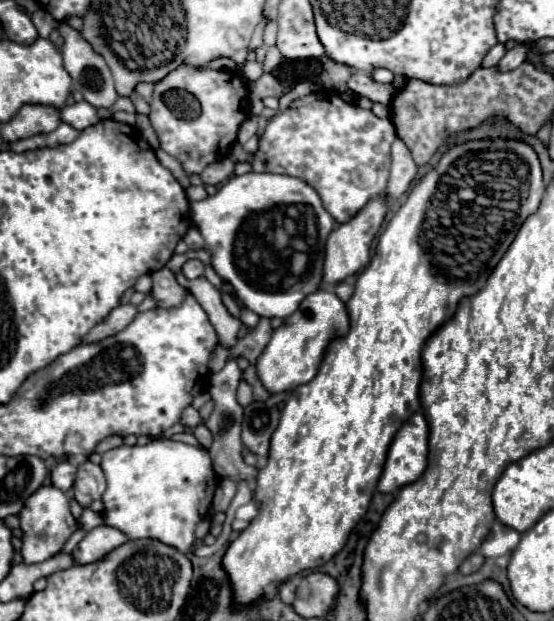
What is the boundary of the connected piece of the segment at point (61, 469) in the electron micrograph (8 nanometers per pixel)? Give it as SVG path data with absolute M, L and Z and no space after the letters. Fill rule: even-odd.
M70 460L58 462L52 470L52 484L58 486L60 490L64 490L64 492L68 492L72 488L74 478L76 478L76 464L70 462Z

